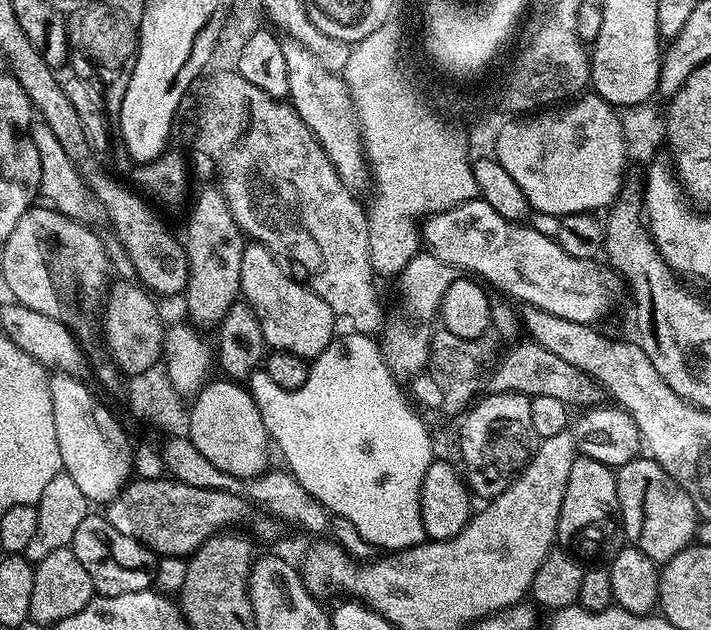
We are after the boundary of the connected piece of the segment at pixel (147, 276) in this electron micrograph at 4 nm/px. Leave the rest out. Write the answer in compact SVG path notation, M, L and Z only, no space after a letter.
M104 168L83 169L82 175L84 183L93 192L94 198L105 208L107 221L112 222L112 228L124 246L124 252L128 255L133 270L136 271L135 279L149 293L155 294L157 297L172 296L175 292L183 293L188 286L188 256L184 252L183 243L179 239L176 241L175 234L156 217L157 209L135 187L129 186L123 179L121 179L122 181L115 180Z

